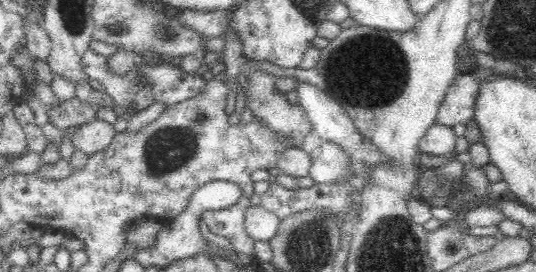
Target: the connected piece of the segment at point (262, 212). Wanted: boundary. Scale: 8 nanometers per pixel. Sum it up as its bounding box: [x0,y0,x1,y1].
[244,204,280,242]

